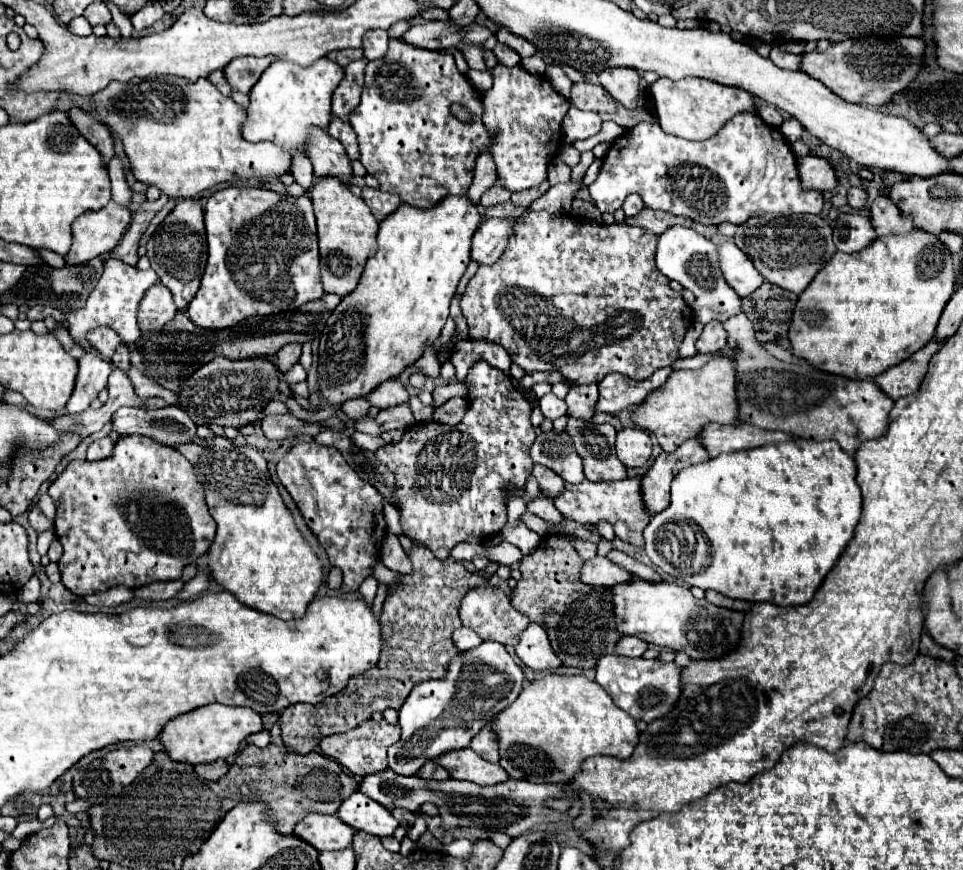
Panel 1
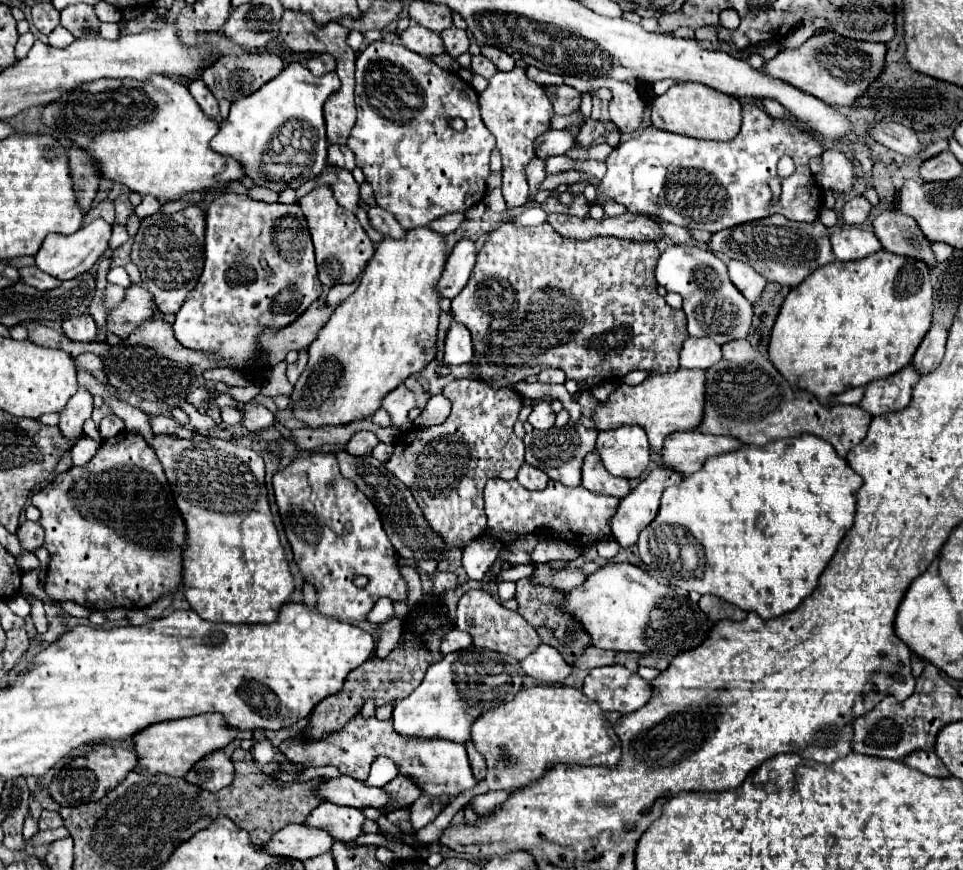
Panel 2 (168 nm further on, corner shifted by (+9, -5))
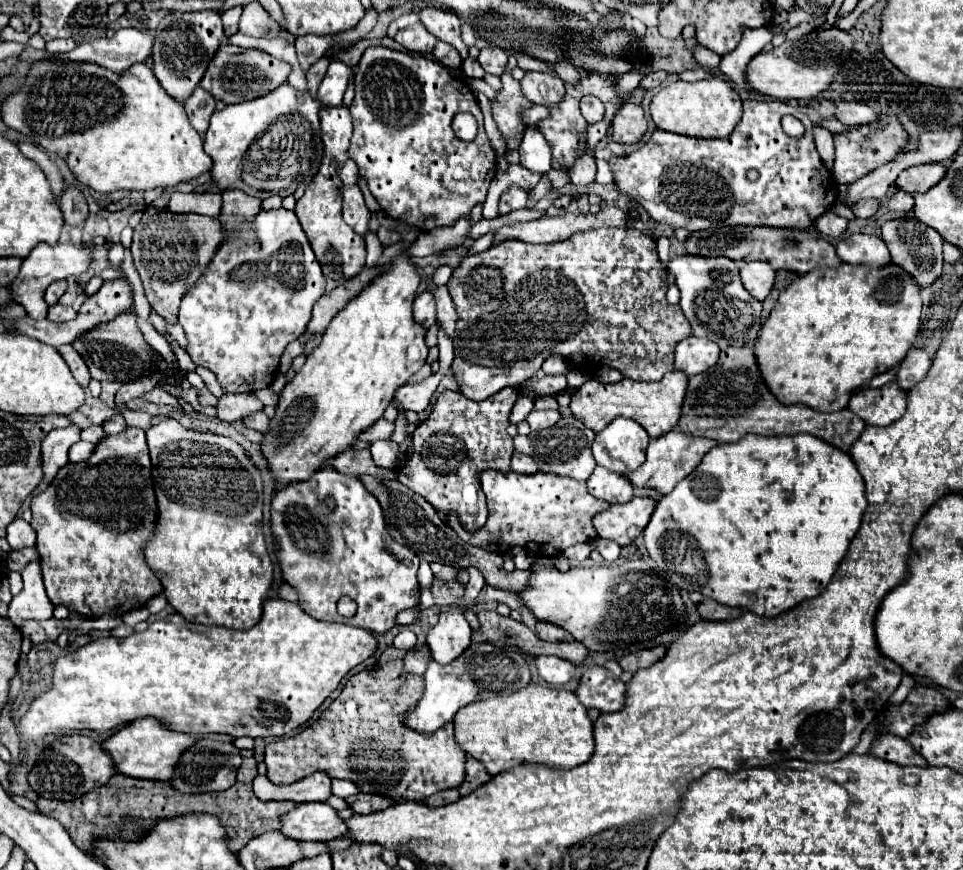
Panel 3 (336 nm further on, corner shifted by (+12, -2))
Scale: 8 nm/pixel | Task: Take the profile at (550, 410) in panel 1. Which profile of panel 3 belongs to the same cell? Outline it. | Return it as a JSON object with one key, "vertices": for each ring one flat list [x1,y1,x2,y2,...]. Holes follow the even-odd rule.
{"vertices":[[533,410,529,416,527,416,527,422,531,426,531,430,539,432,539,430,545,430,545,428,551,428,557,420,561,418,561,414,557,410,545,410,545,412,539,412,539,410]]}

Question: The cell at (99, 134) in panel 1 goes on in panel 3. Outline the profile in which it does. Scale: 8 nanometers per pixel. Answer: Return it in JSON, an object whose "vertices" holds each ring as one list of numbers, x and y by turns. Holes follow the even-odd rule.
{"vertices":[[67,186,65,192,61,194,59,208,61,208,61,212,63,212,65,224,69,224,69,226,79,226,79,224,83,224,85,218,87,218,87,214,89,214,85,196,83,196,77,188,71,188,71,186]]}

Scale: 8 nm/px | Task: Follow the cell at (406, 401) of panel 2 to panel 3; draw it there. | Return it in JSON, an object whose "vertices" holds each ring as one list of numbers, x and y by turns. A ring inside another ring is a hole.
{"vertices":[[435,374,435,376,429,376,427,380,423,380,421,384,405,384,397,390,395,398,399,400,399,404,405,408,405,410,415,410,415,412,423,412,429,404,431,404,431,396,435,392,435,388,439,386,439,380,443,376]]}

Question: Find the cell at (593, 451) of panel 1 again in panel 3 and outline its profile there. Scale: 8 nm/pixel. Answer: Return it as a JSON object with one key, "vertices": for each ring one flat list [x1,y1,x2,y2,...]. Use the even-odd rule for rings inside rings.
{"vertices":[[597,466,591,478,587,480,587,488,593,496,609,502,609,504,625,504,633,500,631,482,615,472,609,472,603,466]]}

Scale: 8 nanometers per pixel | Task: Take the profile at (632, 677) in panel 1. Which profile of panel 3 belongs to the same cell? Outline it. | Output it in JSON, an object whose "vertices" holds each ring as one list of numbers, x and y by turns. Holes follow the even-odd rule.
{"vertices":[[591,666,583,672,575,694,587,710,597,708,599,712,617,712,625,704,625,688,627,686,613,678,607,668]]}

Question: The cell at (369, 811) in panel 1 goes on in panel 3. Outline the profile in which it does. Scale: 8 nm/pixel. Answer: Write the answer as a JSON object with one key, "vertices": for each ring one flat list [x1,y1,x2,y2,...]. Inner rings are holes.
{"vertices":[[305,802,281,816,281,834,297,840,327,842,345,834,345,822,331,806,323,802]]}

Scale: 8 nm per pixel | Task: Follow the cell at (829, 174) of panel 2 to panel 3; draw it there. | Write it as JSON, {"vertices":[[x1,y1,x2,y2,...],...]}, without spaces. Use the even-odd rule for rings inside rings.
{"vertices":[[881,114,877,118,877,124,865,124,865,128,847,128,841,134,833,134,833,140,835,140,833,176,839,184,853,184,855,180,867,176,869,172,887,162,893,162,901,152,905,152,909,136,905,128,901,128,897,116]]}

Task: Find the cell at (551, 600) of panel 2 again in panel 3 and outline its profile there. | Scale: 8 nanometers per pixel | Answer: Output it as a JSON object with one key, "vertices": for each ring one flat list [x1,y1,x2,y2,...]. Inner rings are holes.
{"vertices":[[537,622,537,636,545,642,573,642,573,636,569,636,569,632,549,622]]}

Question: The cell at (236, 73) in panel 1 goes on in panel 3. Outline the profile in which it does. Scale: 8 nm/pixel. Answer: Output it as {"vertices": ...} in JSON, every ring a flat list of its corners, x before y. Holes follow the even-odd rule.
{"vertices":[[221,44,201,80,201,88,207,90,215,100,223,100,225,104,239,104,273,92,273,88,279,88,281,84,287,82,289,74,291,74,291,66,283,60,273,58,267,52]]}

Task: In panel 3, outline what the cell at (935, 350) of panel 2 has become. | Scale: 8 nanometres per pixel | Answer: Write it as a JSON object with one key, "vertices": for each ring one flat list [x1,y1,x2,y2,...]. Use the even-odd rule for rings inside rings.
{"vertices":[[909,350,899,366,897,384,901,384,901,390,909,392,915,384,919,384,925,378,929,368,931,368,931,358,925,354,925,350]]}

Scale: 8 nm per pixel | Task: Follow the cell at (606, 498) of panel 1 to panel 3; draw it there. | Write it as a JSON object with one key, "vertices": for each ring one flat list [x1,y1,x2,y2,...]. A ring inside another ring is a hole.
{"vertices":[[485,470,481,472,481,490,485,492,489,502,489,520,479,532,467,532,454,512,445,516,445,522,467,544,475,544,477,548,489,548,491,552,521,546,535,556,537,544,553,546,563,552,577,542,591,542,595,540,595,528,591,524,591,518,597,512,609,508,605,500,599,500,589,494,585,482,543,472,501,474,497,470]]}

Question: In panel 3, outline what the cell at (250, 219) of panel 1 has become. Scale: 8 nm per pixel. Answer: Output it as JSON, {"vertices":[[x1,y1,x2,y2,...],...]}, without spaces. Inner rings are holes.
{"vertices":[[279,208,271,212,259,212,255,218,255,230,259,246,247,246,243,240,235,242,227,232,227,242,221,244,213,262,205,268,201,278,187,290,179,308,179,324,189,338,187,352,197,366,209,368,225,394,249,394,261,388,269,388,279,372,279,360,289,342,305,334,311,320,313,304,325,292,325,276,317,258,309,246,309,240,291,210]]}

